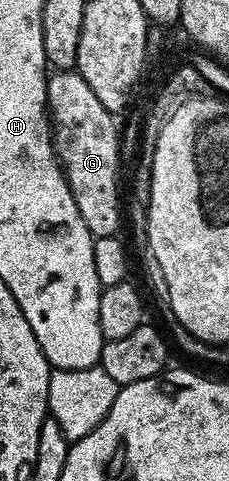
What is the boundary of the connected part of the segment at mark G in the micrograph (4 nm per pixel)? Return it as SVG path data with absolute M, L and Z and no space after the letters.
M54 71L46 79L46 103L54 154L62 163L66 172L66 182L72 191L72 199L76 199L76 207L80 211L80 219L84 219L84 227L95 238L112 237L119 232L122 225L122 209L118 206L118 125L115 114L108 112L104 103L96 99L96 94L88 83L76 71Z

